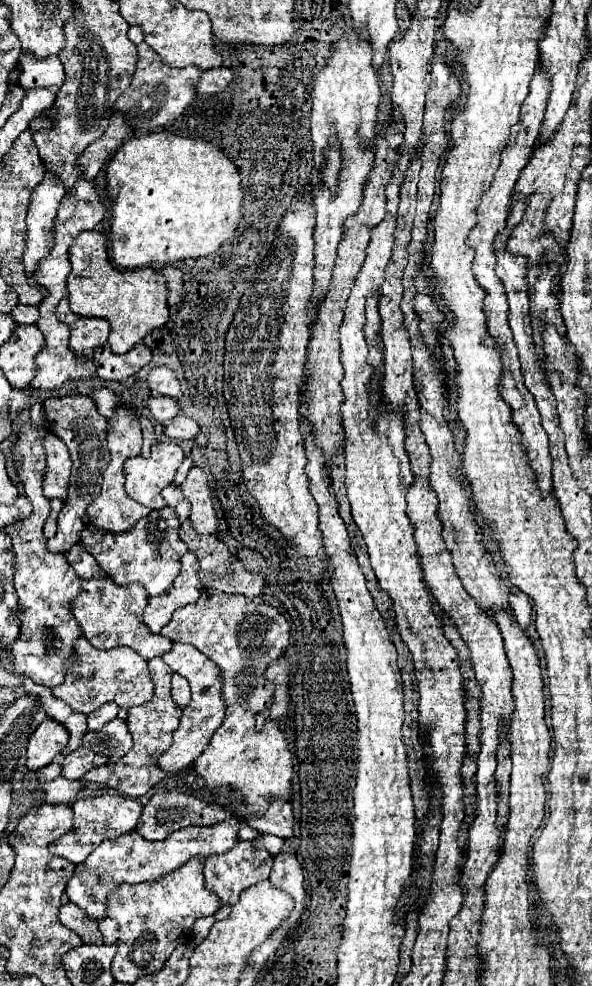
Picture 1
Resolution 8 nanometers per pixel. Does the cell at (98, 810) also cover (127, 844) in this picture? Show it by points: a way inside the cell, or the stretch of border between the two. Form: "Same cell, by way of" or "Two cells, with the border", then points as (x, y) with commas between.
Two cells, with the border (76, 865), (83, 863), (94, 852), (94, 849), (105, 840), (117, 839), (135, 830)

